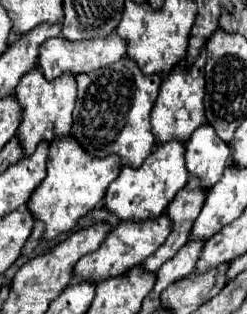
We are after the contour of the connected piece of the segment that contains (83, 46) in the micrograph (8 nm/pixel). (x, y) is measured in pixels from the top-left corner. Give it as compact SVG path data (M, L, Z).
M112 32L106 38L92 38L92 40L80 40L80 42L70 42L66 38L50 38L40 46L40 56L38 56L38 66L44 70L46 80L58 78L62 72L92 72L102 66L108 66L112 62L118 62L126 54L126 40L118 36L118 32Z

